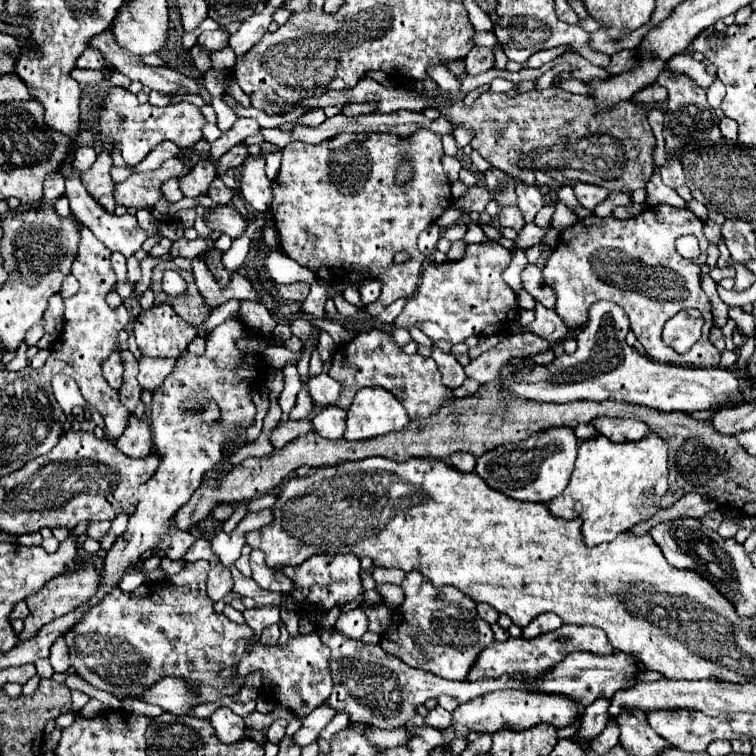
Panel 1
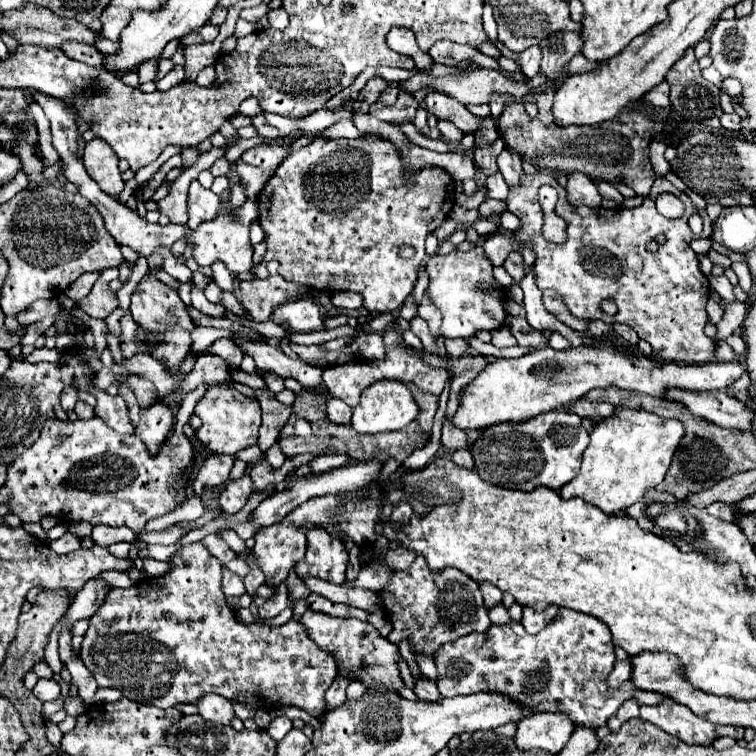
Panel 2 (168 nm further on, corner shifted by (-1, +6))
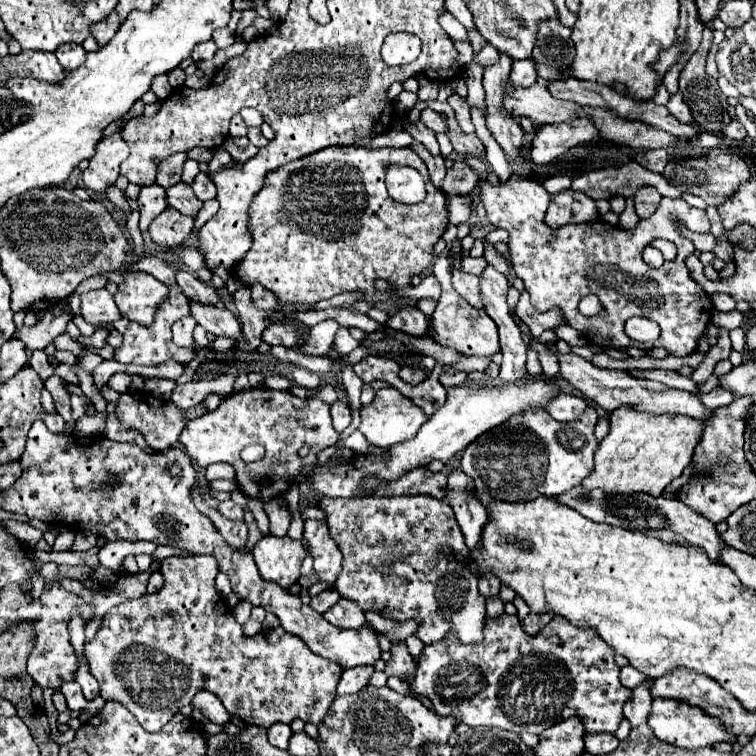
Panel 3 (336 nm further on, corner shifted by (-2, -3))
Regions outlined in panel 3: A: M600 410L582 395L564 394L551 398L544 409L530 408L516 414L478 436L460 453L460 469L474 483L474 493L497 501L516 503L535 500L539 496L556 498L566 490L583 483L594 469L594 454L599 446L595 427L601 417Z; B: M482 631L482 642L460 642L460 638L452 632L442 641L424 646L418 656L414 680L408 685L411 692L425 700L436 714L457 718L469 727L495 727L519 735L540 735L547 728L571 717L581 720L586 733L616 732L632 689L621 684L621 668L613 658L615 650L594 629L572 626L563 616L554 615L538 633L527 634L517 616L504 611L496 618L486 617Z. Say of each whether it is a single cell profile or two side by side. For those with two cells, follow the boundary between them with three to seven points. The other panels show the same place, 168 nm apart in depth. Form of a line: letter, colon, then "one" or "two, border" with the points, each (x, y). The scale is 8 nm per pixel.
A: two, border (588, 402), (582, 413), (570, 421), (559, 421), (552, 417), (544, 408)
B: one

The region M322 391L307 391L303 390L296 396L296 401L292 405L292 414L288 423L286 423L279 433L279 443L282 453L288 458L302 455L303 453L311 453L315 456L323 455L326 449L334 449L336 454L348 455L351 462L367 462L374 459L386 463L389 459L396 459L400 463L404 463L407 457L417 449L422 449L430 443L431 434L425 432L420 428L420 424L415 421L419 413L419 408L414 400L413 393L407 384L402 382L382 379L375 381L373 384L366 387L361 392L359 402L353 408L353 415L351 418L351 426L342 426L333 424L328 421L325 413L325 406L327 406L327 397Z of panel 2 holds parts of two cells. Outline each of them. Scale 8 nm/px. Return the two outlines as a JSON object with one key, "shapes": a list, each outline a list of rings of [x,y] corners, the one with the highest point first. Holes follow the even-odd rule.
{"shapes":[[[[382,379],[375,381],[361,392],[359,402],[353,408],[351,427],[362,435],[383,432],[398,432],[416,419],[419,408],[414,400],[413,393],[407,384],[402,382]]],[[[303,390],[296,396],[292,405],[292,414],[279,433],[279,443],[282,453],[288,458],[311,453],[315,456],[323,455],[326,449],[334,449],[336,454],[348,455],[351,462],[367,462],[374,459],[386,463],[389,459],[396,459],[404,463],[407,457],[417,449],[422,449],[430,443],[431,434],[420,428],[415,420],[398,432],[383,432],[362,435],[355,432],[351,426],[342,426],[328,421],[325,413],[327,397],[322,391]]]]}

